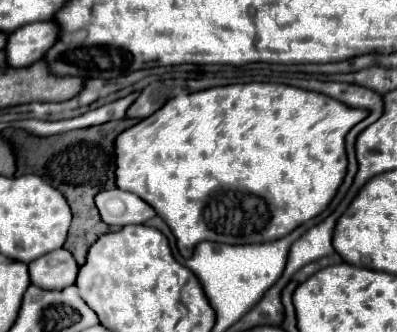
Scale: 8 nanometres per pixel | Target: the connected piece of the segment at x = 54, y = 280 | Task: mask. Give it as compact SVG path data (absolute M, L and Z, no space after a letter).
M55 249L29 263L31 283L43 289L63 289L77 279L77 263L67 249Z

